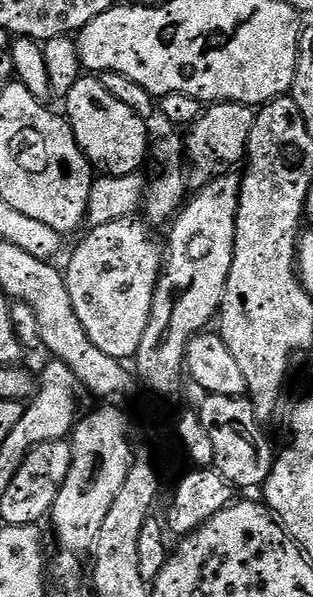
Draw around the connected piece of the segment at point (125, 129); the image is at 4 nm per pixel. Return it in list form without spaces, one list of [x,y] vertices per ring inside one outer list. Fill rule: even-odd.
[[[81,76],[63,102],[68,109],[66,121],[74,132],[78,148],[82,148],[89,162],[101,175],[122,177],[135,174],[144,161],[149,161],[149,123],[139,118],[132,109],[126,108],[126,104],[121,104],[117,98],[110,96],[110,92],[102,88],[99,77]]]

